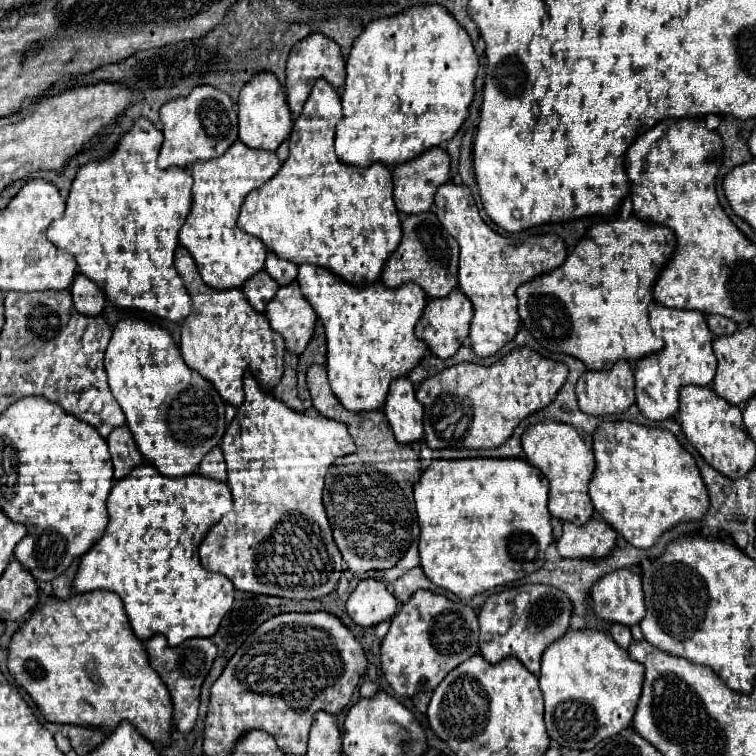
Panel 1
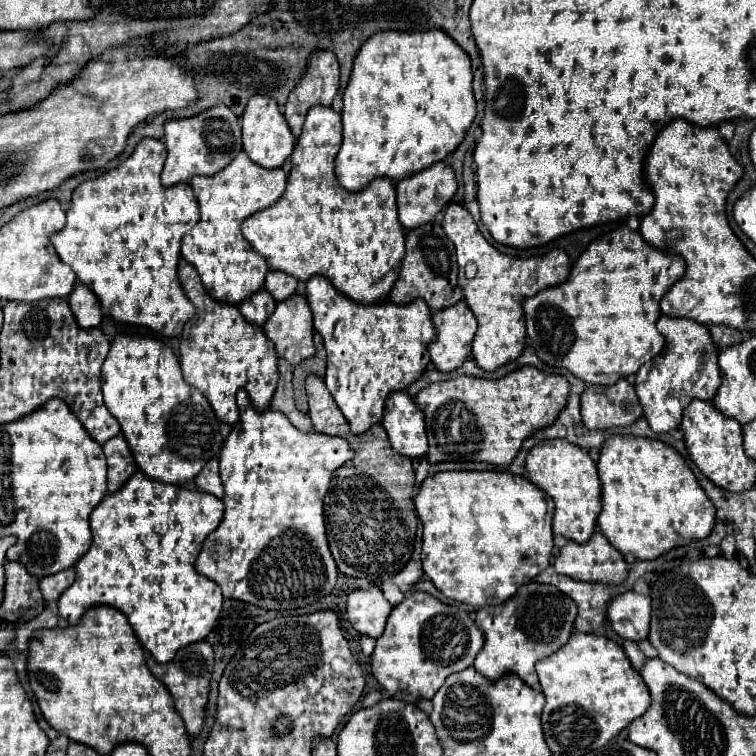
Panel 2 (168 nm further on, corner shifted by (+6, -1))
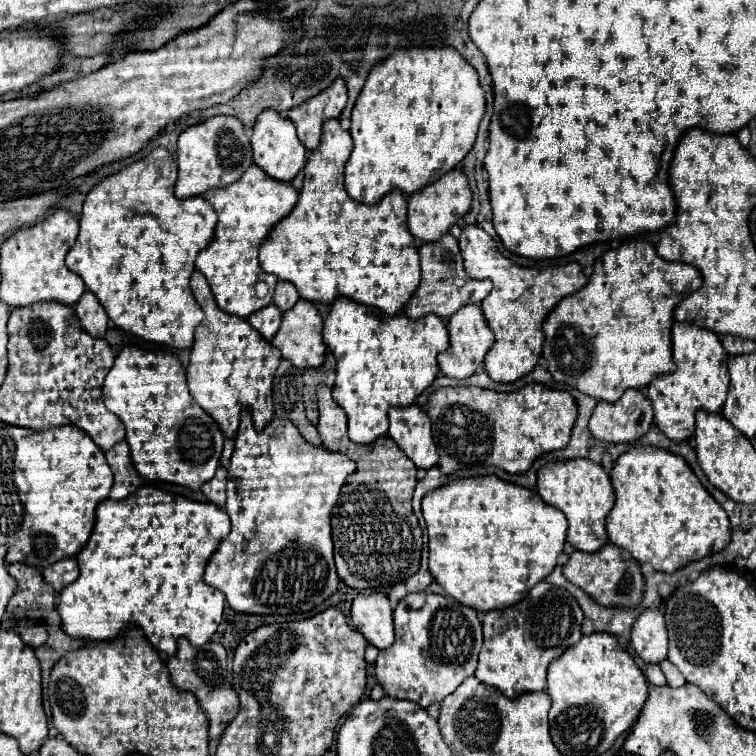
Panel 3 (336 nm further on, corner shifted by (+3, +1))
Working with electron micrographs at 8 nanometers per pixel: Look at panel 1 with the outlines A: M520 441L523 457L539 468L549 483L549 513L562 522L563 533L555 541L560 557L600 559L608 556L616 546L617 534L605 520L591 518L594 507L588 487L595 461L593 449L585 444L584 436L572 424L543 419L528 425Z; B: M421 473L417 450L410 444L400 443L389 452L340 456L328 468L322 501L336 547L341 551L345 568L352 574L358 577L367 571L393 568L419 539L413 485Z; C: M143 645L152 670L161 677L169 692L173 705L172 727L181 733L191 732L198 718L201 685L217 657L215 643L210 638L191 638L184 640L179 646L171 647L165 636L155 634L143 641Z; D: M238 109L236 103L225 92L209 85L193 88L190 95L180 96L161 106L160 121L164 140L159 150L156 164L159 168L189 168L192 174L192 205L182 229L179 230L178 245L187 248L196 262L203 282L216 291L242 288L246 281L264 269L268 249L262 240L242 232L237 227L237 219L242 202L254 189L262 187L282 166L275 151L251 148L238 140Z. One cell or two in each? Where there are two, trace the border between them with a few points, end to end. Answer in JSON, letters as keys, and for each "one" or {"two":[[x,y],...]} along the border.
{"A":{"two":[[591,518],[582,524],[565,520],[561,521]]},"B":"one","C":"one","D":{"two":[[237,138],[221,155],[211,159],[198,160],[189,168]]}}

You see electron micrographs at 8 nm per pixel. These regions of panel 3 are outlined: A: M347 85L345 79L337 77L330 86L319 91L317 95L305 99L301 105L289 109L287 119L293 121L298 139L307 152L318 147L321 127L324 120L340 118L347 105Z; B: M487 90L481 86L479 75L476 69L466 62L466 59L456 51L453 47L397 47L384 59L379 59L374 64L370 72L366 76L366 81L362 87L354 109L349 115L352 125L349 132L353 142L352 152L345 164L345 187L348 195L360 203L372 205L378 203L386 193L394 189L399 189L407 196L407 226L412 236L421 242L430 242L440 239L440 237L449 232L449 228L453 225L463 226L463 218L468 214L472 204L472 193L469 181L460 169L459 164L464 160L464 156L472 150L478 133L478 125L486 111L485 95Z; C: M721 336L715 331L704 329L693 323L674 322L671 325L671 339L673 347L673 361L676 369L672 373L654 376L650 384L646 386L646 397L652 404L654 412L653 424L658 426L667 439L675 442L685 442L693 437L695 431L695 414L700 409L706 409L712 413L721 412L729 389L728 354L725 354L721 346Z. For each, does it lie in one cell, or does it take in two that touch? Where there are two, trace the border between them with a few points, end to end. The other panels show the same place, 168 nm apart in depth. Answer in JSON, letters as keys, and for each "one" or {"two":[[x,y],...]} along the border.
{"A":"one","B":{"two":[[458,166],[454,166],[420,190],[407,196]]},"C":"one"}

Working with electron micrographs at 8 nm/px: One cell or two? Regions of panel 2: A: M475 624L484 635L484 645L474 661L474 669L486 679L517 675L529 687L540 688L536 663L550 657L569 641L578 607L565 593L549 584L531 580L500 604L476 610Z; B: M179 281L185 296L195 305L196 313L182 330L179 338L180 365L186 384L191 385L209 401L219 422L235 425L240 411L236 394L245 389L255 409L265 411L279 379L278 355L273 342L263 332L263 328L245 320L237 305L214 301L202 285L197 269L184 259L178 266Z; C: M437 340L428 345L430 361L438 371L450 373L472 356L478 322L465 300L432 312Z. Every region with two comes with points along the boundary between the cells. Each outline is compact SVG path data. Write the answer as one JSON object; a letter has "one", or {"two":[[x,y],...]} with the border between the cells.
{"A":"one","B":"one","C":"one"}

